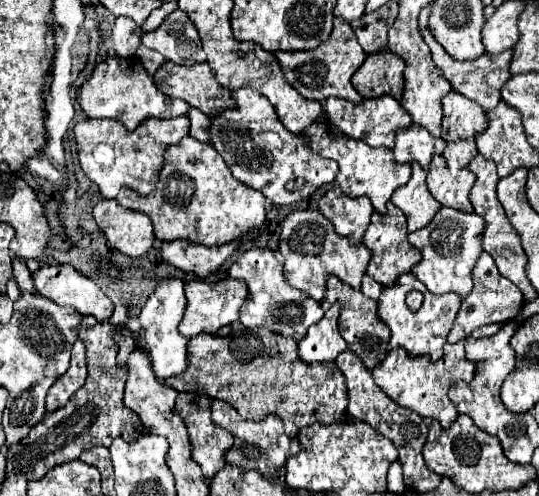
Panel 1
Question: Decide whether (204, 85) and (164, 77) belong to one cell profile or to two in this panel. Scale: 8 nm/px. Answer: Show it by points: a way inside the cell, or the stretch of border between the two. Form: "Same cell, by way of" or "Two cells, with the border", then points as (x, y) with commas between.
Same cell, by way of (190, 82)

